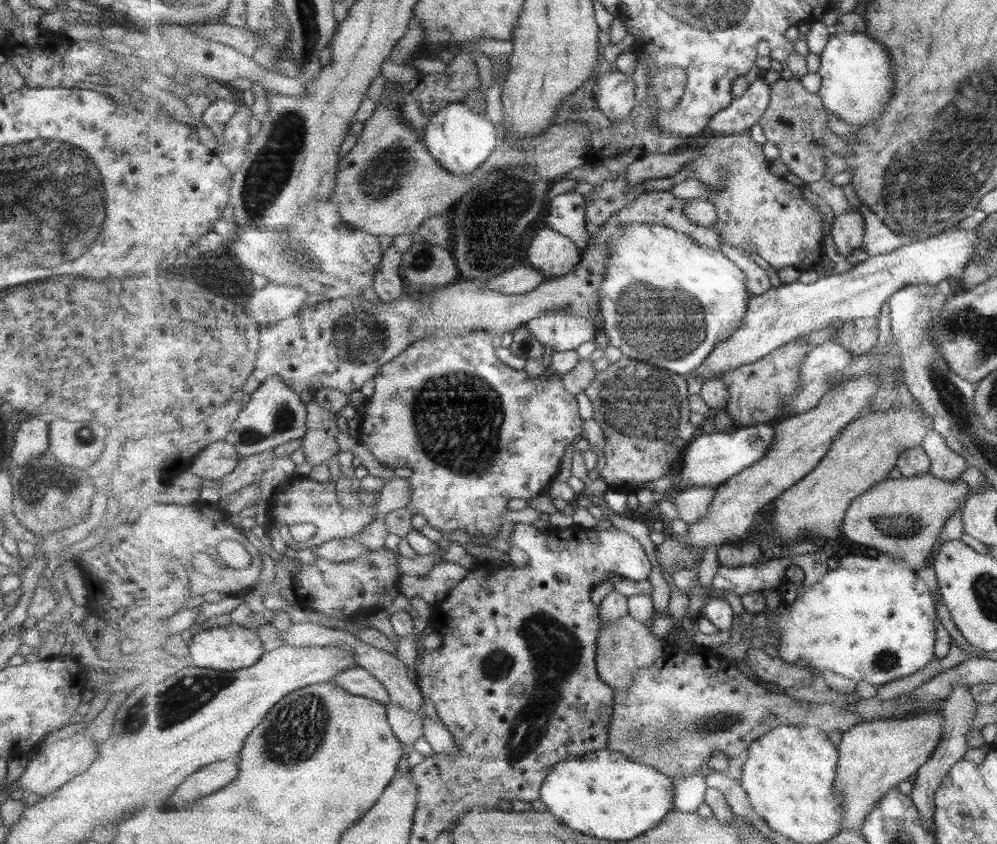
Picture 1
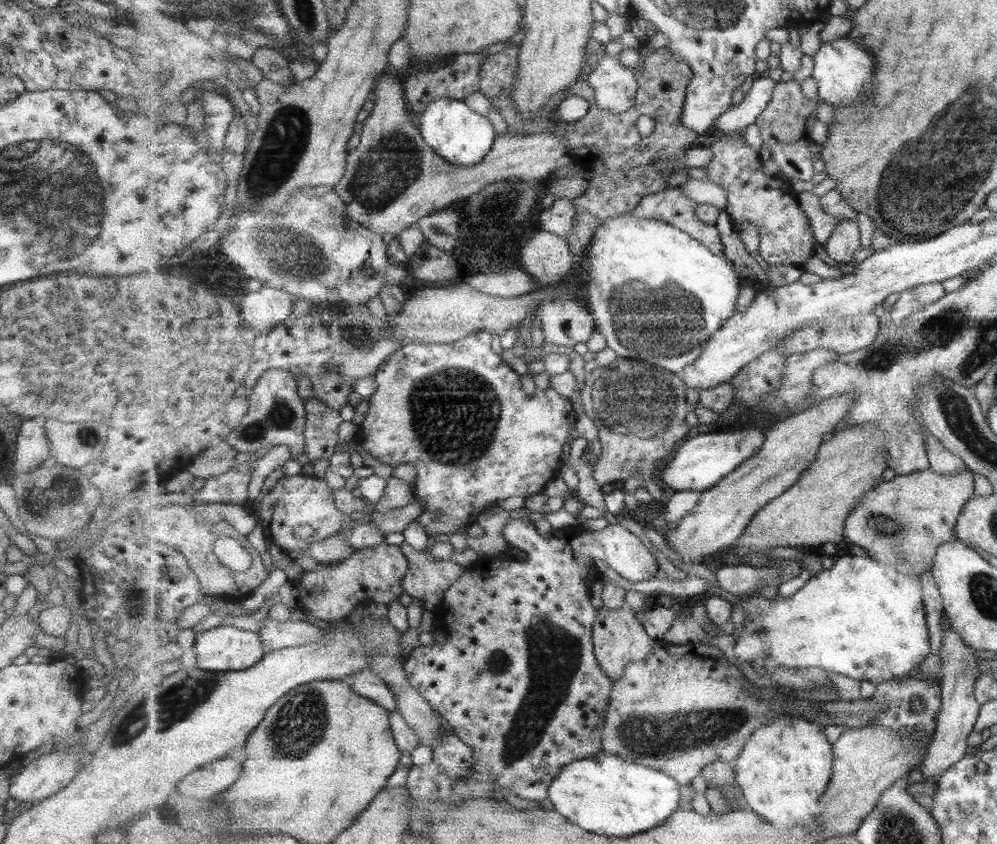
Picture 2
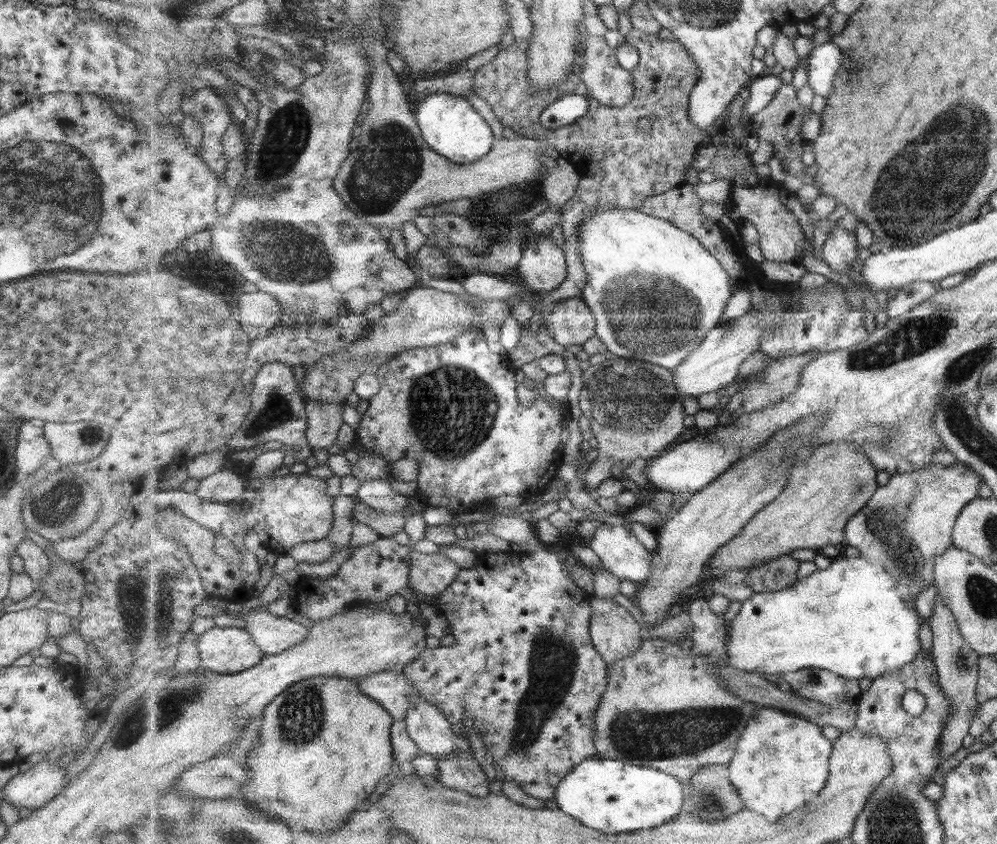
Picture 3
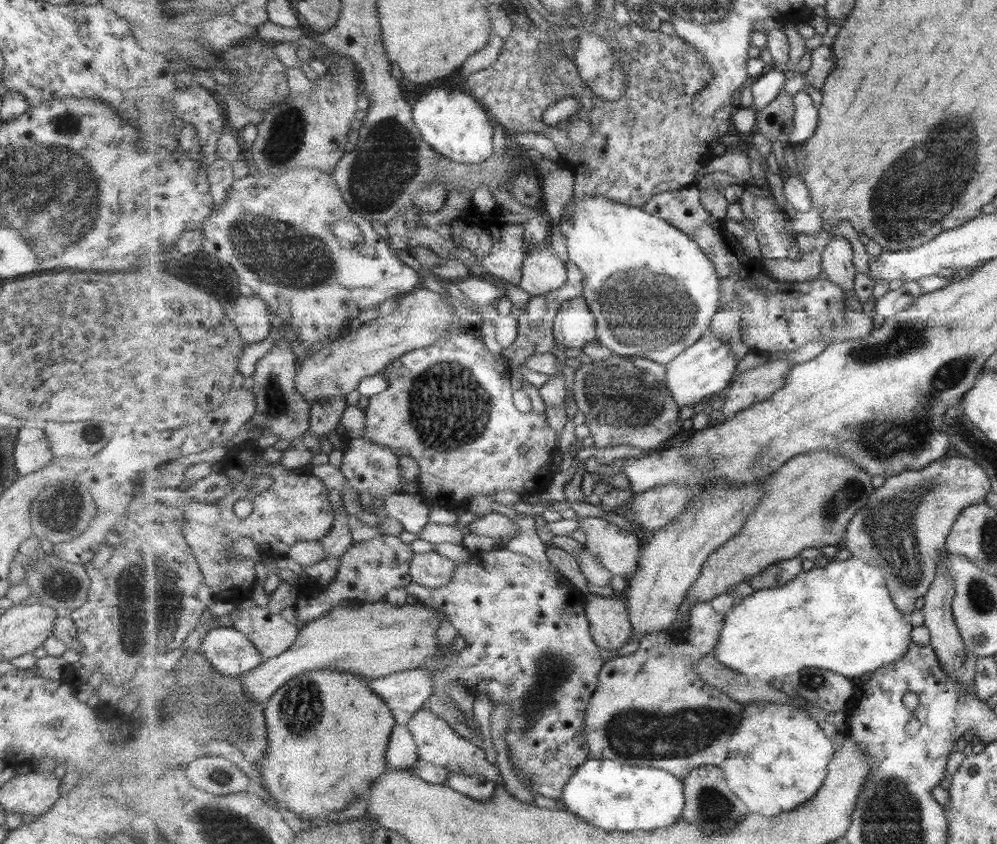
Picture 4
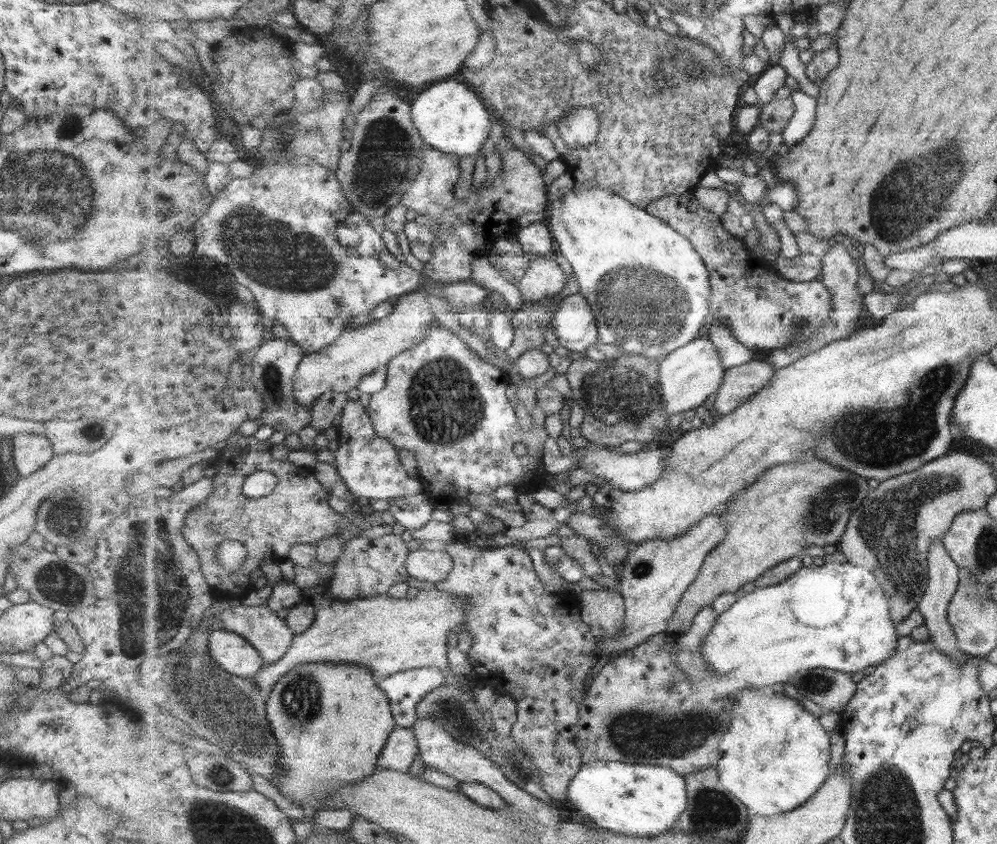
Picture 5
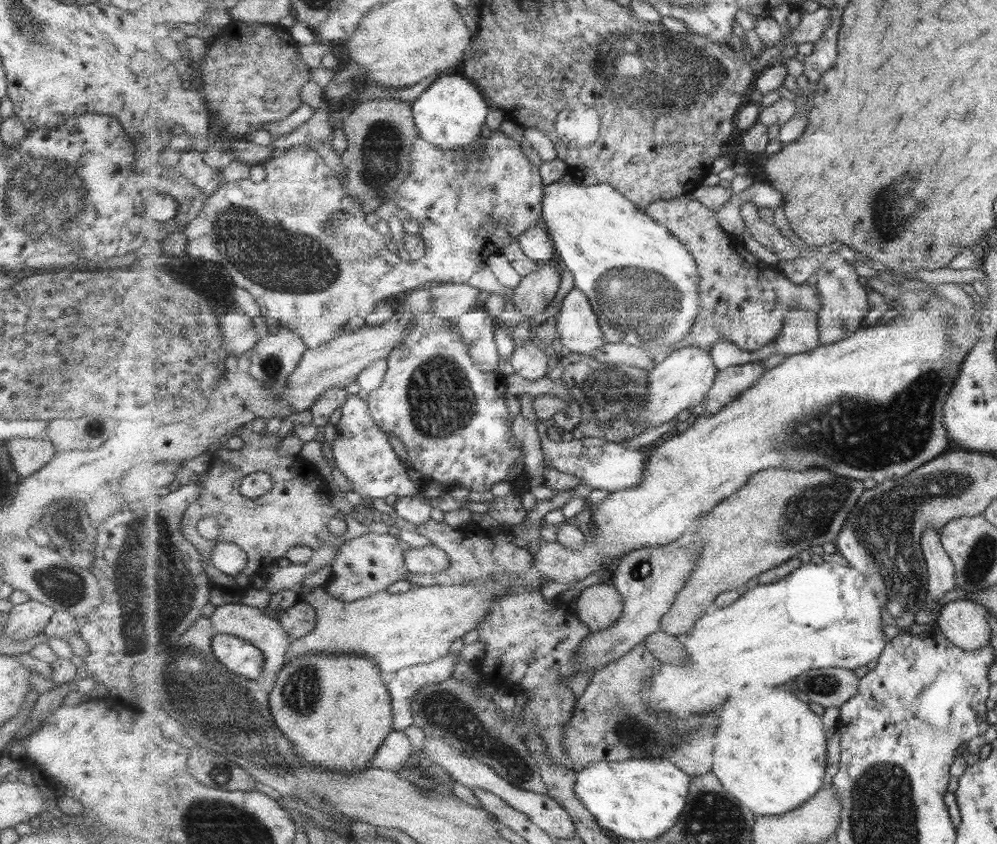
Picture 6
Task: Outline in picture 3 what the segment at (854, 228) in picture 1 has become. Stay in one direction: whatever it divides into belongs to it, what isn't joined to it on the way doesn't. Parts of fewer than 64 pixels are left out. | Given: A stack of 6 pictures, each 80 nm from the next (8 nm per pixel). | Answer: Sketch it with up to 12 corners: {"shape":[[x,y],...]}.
{"shape":[[833,227],[822,260],[847,274],[859,256],[857,236]]}

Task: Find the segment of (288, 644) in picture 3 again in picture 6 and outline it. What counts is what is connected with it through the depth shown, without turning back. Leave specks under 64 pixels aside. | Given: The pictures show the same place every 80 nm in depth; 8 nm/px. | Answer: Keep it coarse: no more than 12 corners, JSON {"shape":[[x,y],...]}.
{"shape":[[217,608],[217,633],[237,635],[265,656],[256,679],[270,692],[284,667],[290,637],[264,608]]}

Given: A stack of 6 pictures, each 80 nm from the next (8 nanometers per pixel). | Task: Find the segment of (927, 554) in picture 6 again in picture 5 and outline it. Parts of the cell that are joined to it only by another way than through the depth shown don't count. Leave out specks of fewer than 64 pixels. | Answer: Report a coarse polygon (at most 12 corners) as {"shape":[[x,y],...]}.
{"shape":[[939,541],[928,552],[930,581],[918,606],[929,640],[952,661],[971,660],[946,619],[958,568]]}

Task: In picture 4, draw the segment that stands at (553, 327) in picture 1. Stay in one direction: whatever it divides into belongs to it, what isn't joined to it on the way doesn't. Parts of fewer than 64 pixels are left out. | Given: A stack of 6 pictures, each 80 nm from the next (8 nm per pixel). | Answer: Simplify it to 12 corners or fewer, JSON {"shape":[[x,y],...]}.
{"shape":[[584,295],[565,301],[554,337],[568,348],[596,338],[597,321]]}

